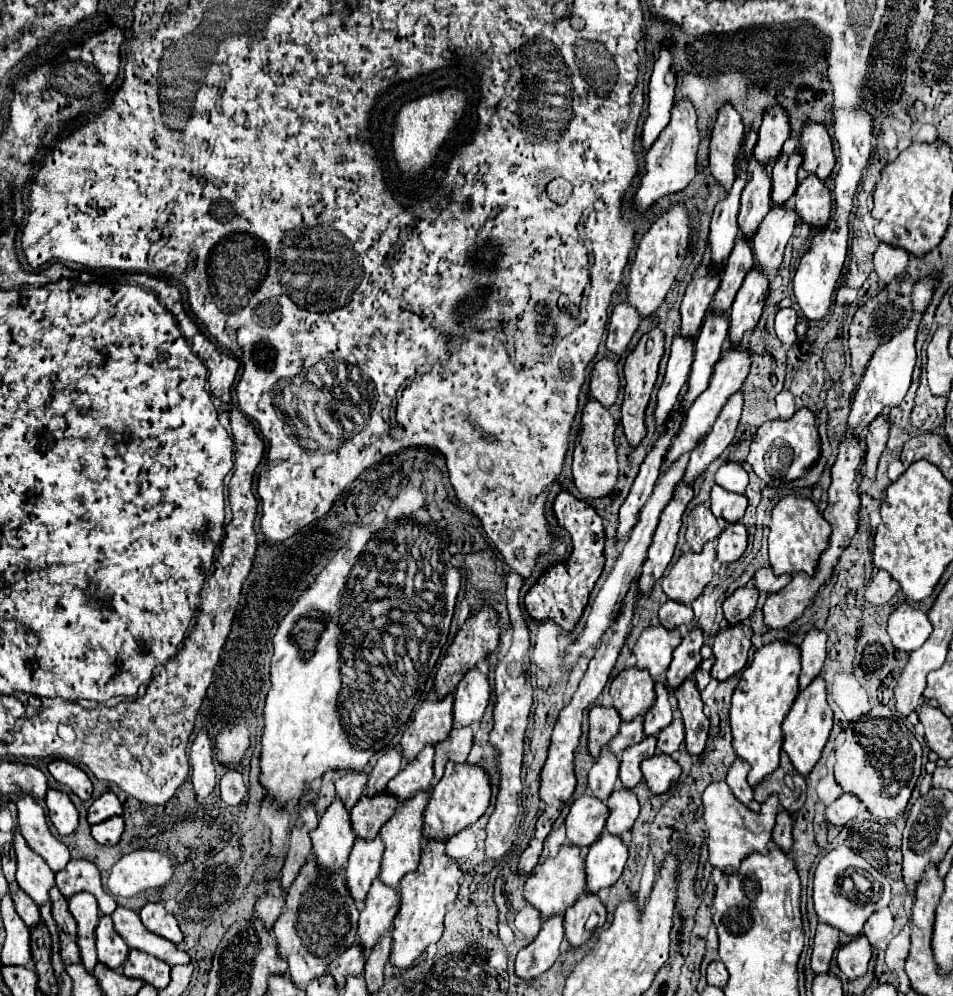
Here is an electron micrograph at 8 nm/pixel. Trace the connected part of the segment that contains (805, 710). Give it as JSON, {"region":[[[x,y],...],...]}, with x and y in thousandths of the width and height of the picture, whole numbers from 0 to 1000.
{"region":[[[858,678],[846,692],[837,696],[835,704],[831,706],[831,712],[827,714],[821,726],[821,734],[823,734],[821,752],[829,758],[831,768],[835,770],[835,774],[839,774],[839,778],[848,778],[852,770],[856,768],[856,764],[860,762],[860,756],[869,744],[871,732],[873,732],[873,712],[867,704],[867,684],[863,678]]]}

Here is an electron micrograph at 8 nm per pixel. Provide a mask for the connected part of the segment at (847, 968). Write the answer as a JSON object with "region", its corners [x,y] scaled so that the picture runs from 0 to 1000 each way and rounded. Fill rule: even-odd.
{"region":[[[902,939],[896,945],[892,945],[890,949],[881,951],[877,959],[877,967],[890,983],[900,983],[909,977],[913,961],[915,961],[913,945],[907,939]]]}

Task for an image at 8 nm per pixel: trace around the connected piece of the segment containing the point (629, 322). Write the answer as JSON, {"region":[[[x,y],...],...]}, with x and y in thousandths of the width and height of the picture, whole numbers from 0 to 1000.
{"region":[[[653,302],[651,306],[644,308],[640,326],[638,326],[638,338],[636,338],[636,348],[642,354],[655,354],[665,332],[669,330],[674,318],[667,308],[663,308],[659,302]]]}

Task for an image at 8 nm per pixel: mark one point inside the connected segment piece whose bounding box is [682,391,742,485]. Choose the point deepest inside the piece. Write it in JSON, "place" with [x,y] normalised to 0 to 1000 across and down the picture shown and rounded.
{"place":[745,450]}

